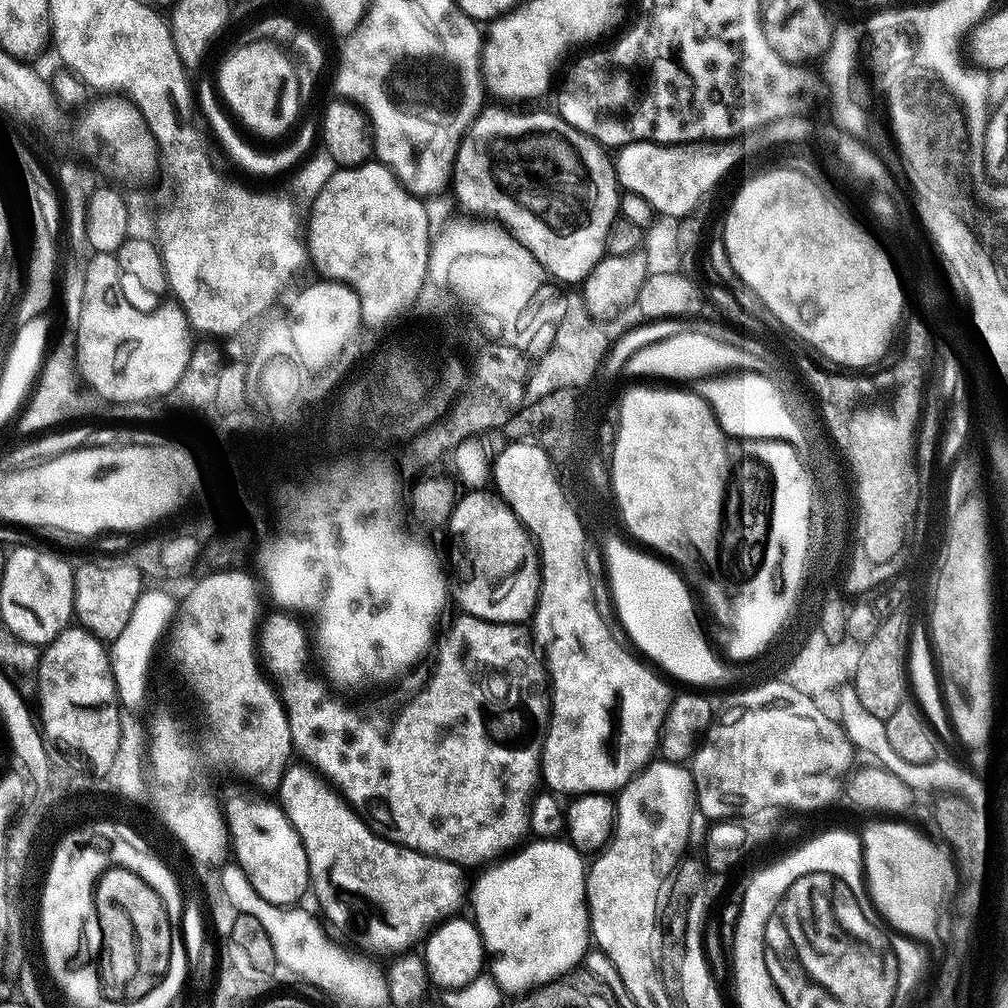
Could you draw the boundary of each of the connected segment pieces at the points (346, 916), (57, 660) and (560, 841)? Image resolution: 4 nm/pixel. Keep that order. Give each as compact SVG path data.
M292 762L288 767L284 769L282 778L280 779L280 786L278 789L278 803L280 809L290 818L290 822L294 826L294 830L298 830L298 838L302 838L302 846L306 850L306 858L308 859L308 878L310 881L311 895L316 895L316 900L320 903L322 911L328 915L327 923L332 924L353 924L356 928L361 928L360 936L373 948L376 952L392 952L391 954L403 953L406 949L409 949L410 944L419 945L421 941L427 937L428 933L436 927L442 920L447 920L459 913L460 903L465 903L466 900L466 880L464 884L464 876L462 873L461 865L451 864L446 862L442 858L434 858L433 856L427 856L422 854L418 850L410 850L406 846L401 844L395 844L390 842L386 838L379 836L372 828L371 824L340 795L339 792L329 783L316 770L316 768L309 766L304 762Z
M79 626L65 628L49 644L43 645L40 663L36 665L34 678L52 680L52 696L60 696L60 714L74 714L76 716L80 712L74 712L74 706L104 704L104 702L110 702L110 698L116 692L114 678L112 677L112 661L105 641L99 640L97 636L91 636L85 628Z
M536 838L532 842L485 867L488 869L470 884L470 916L490 957L490 974L504 994L531 992L540 984L565 976L583 961L590 948L588 901L584 899L585 857L564 838Z

